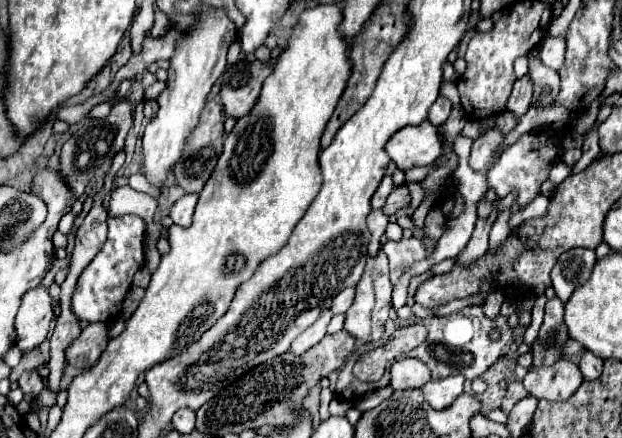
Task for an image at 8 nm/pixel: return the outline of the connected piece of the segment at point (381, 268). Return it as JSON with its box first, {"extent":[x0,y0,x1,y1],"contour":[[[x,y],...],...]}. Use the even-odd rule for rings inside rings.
{"extent":[345,250,393,342],"contour":[[[381,250],[375,258],[367,258],[365,272],[357,284],[357,296],[353,306],[345,312],[345,330],[355,336],[357,340],[363,342],[381,342],[383,332],[385,332],[385,322],[389,318],[391,310],[391,294],[393,294],[393,284],[389,282],[389,266],[387,266],[387,256]]]}

